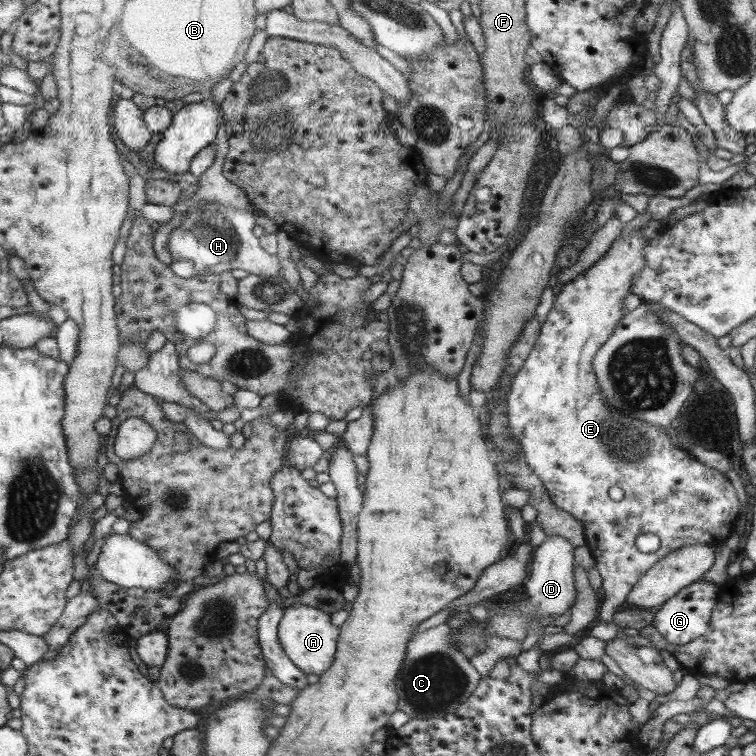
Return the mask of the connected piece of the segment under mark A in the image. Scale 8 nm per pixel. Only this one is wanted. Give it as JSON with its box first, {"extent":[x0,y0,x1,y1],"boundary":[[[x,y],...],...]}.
{"extent":[279,604,337,677],"boundary":[[[295,604],[284,608],[279,626],[279,641],[289,660],[307,674],[319,677],[332,666],[336,656],[337,628],[329,622],[329,616],[317,608]]]}

